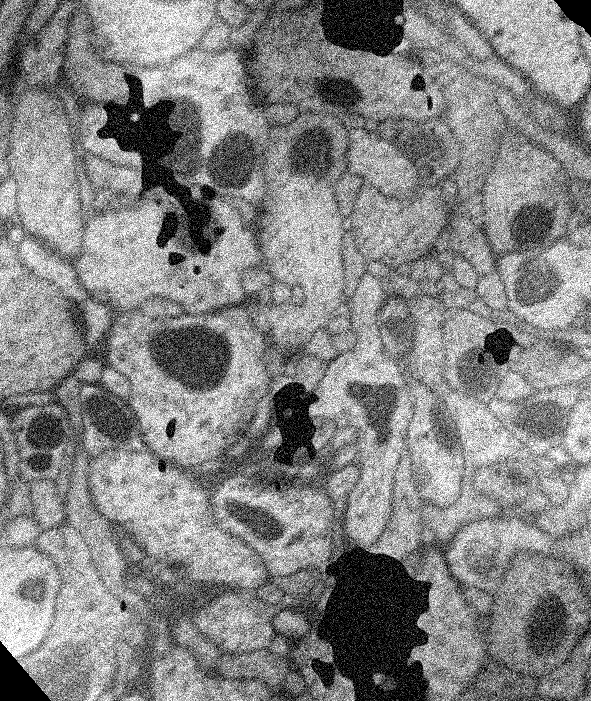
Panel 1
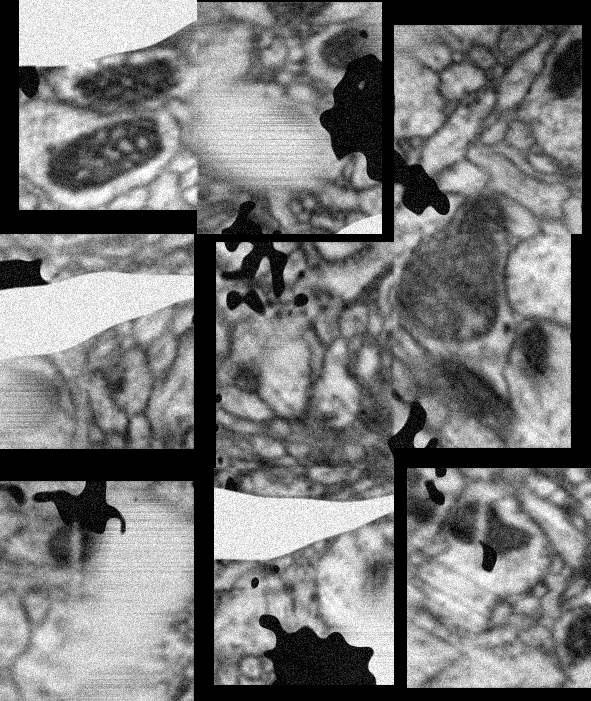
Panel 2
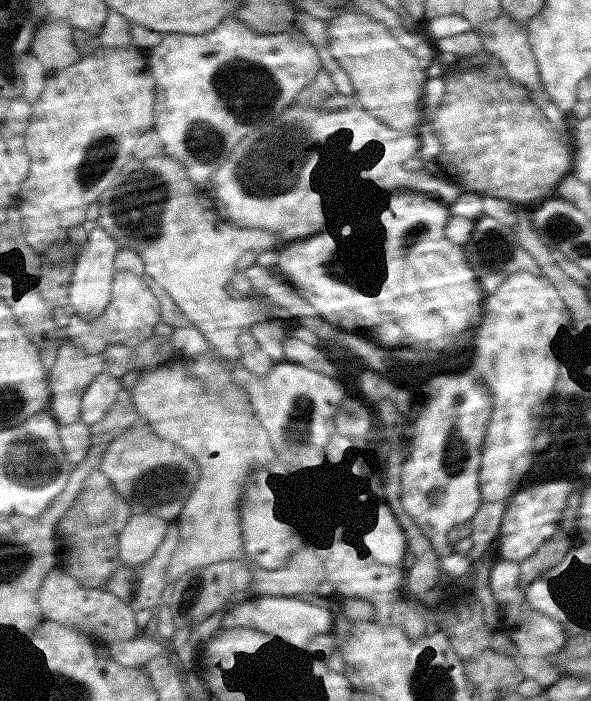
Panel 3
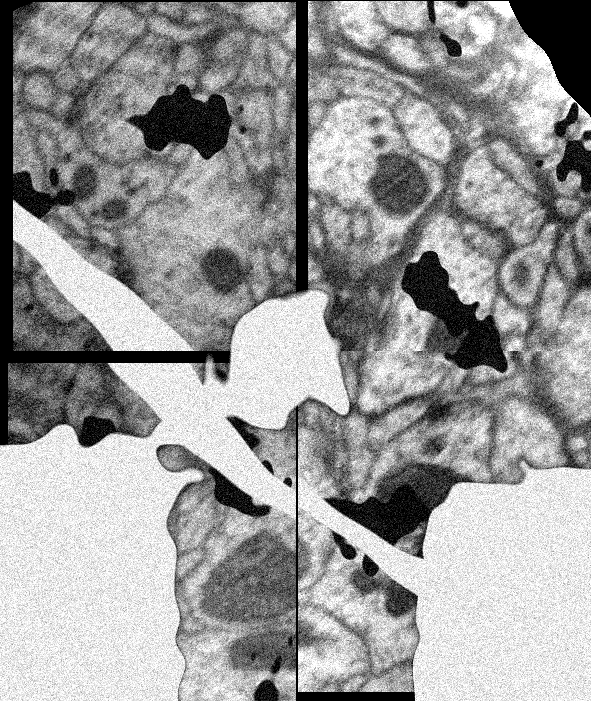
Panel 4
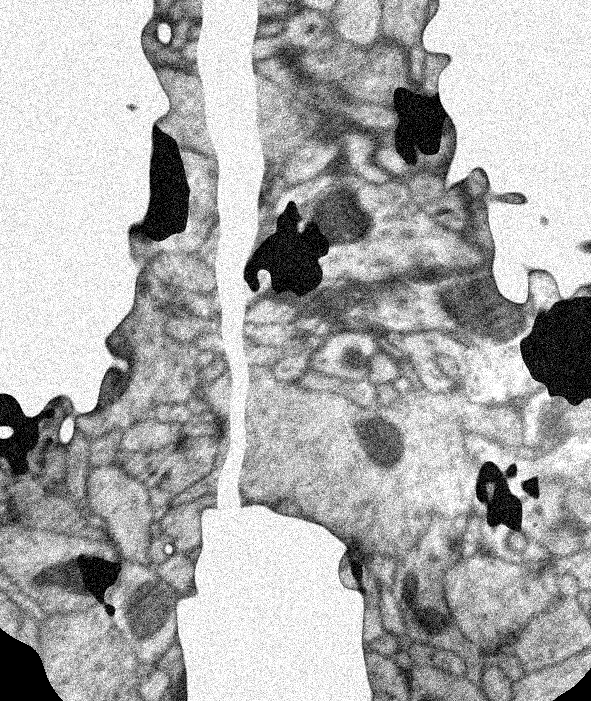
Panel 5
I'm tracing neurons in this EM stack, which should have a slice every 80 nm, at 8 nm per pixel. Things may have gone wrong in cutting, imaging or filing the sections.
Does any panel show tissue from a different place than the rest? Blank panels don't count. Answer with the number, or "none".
2

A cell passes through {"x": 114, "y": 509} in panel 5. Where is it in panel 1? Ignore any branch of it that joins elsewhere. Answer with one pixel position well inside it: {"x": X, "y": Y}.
{"x": 377, "y": 163}

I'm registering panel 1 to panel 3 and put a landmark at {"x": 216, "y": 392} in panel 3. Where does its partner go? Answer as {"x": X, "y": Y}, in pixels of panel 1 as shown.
{"x": 396, "y": 336}

